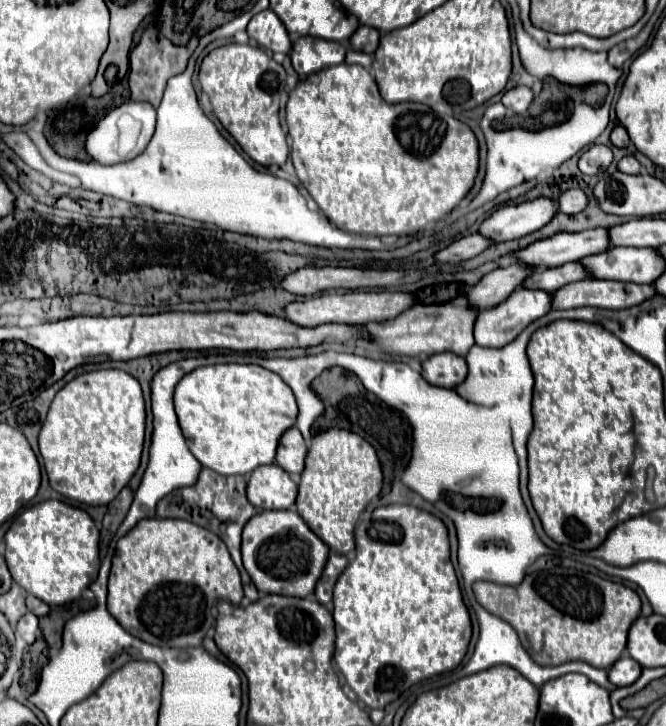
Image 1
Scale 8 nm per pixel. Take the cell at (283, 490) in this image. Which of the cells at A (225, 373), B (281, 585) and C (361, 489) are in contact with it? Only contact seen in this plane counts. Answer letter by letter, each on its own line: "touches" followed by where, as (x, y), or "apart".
A: touches (261, 466)
B: touches (275, 509)
C: touches (297, 493)

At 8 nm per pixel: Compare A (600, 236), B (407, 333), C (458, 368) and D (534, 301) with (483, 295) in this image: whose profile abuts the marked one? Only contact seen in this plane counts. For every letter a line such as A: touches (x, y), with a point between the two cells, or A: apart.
A: touches (525, 263)
B: touches (469, 304)
C: apart
D: touches (499, 302)

